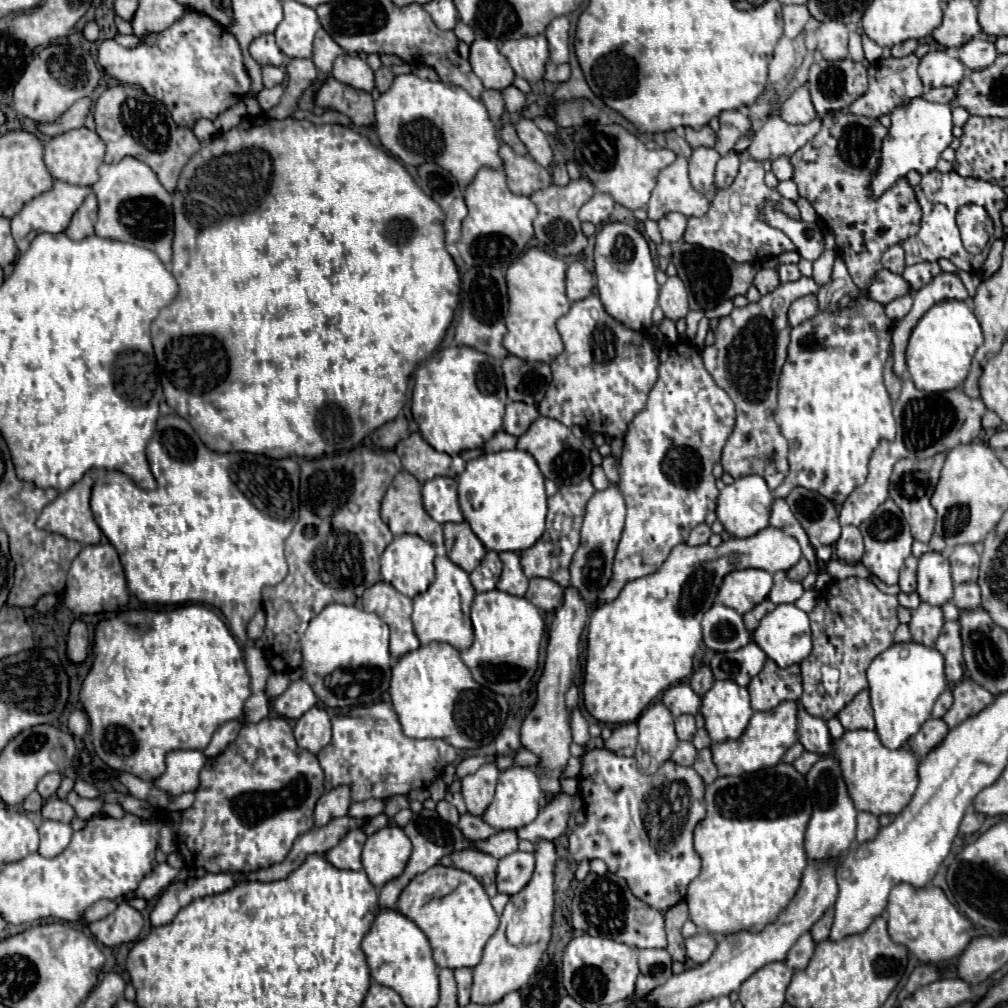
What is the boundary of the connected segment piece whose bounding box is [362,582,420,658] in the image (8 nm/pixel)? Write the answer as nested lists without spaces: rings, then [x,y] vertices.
[[[376,582],[362,594],[362,608],[378,614],[390,626],[390,654],[400,658],[420,646],[412,630],[412,600],[400,594],[392,584]]]

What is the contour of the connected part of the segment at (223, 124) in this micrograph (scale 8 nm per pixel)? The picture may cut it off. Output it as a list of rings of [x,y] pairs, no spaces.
[[[240,100],[236,106],[232,106],[232,108],[228,108],[226,112],[222,112],[216,120],[214,120],[214,124],[216,124],[216,128],[222,132],[222,130],[230,130],[230,128],[234,128],[236,124],[240,124],[240,120],[246,116],[246,106],[244,106],[244,102]]]

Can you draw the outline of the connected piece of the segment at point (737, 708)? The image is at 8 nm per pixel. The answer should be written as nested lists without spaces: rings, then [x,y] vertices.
[[[716,680],[712,688],[702,696],[702,716],[706,720],[706,730],[712,738],[712,742],[724,742],[724,740],[736,740],[748,726],[750,716],[754,714],[746,688],[740,688],[734,680]]]

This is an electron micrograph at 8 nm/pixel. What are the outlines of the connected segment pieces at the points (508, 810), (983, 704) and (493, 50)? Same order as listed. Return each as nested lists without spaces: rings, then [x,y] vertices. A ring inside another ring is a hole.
[[[514,766],[514,768],[500,774],[498,786],[496,786],[496,796],[494,796],[492,804],[486,808],[486,812],[482,814],[482,818],[490,826],[494,826],[496,830],[516,830],[520,826],[526,826],[538,816],[540,792],[542,792],[540,782],[532,770],[522,768],[522,766]]]
[[[964,678],[960,684],[956,684],[952,688],[952,694],[954,694],[954,704],[944,714],[944,722],[950,728],[956,728],[966,718],[980,714],[984,708],[988,708],[988,704],[992,704],[992,700],[996,700],[992,692],[980,688],[980,684],[976,684],[972,678]]]
[[[478,38],[470,46],[470,66],[482,80],[484,88],[502,92],[514,82],[514,72],[508,60],[498,52],[496,44],[486,38]]]

